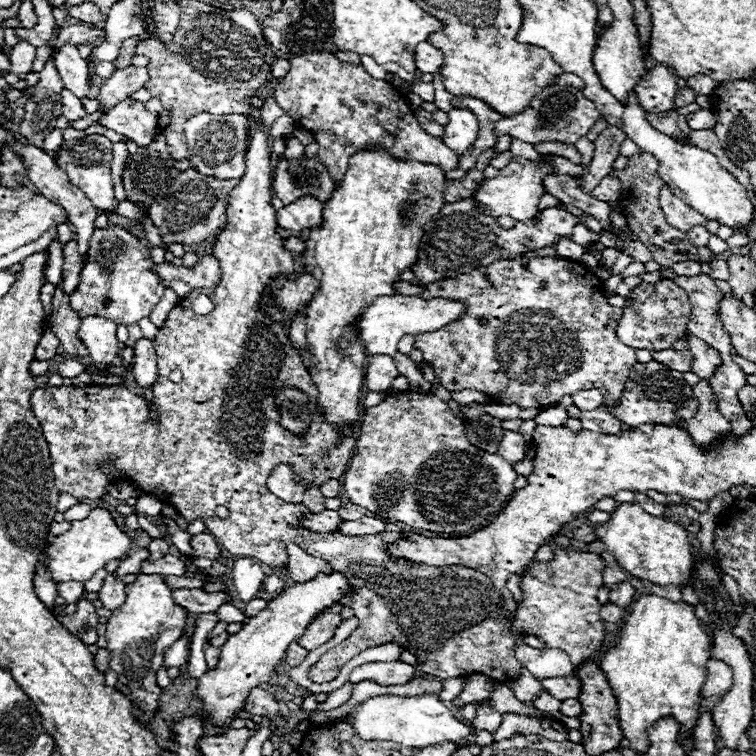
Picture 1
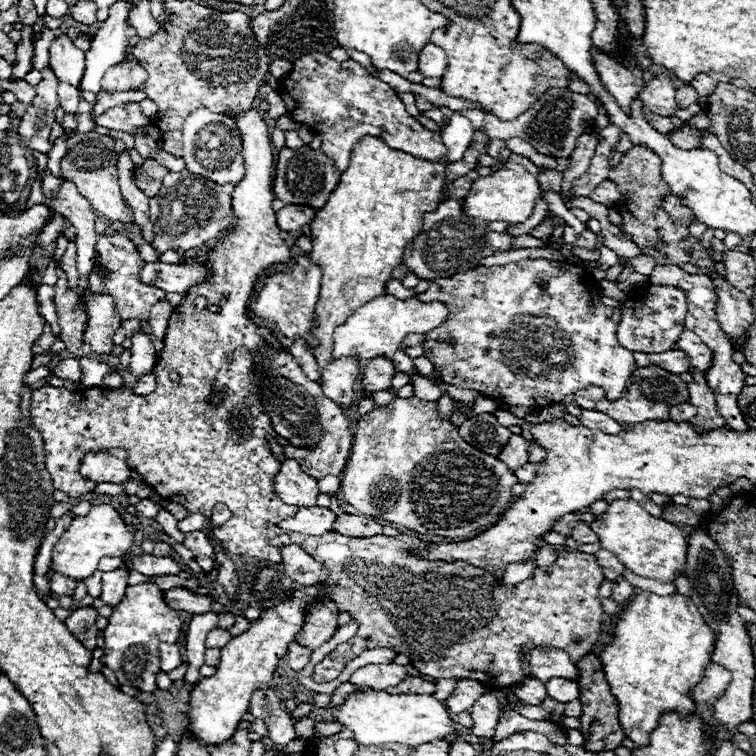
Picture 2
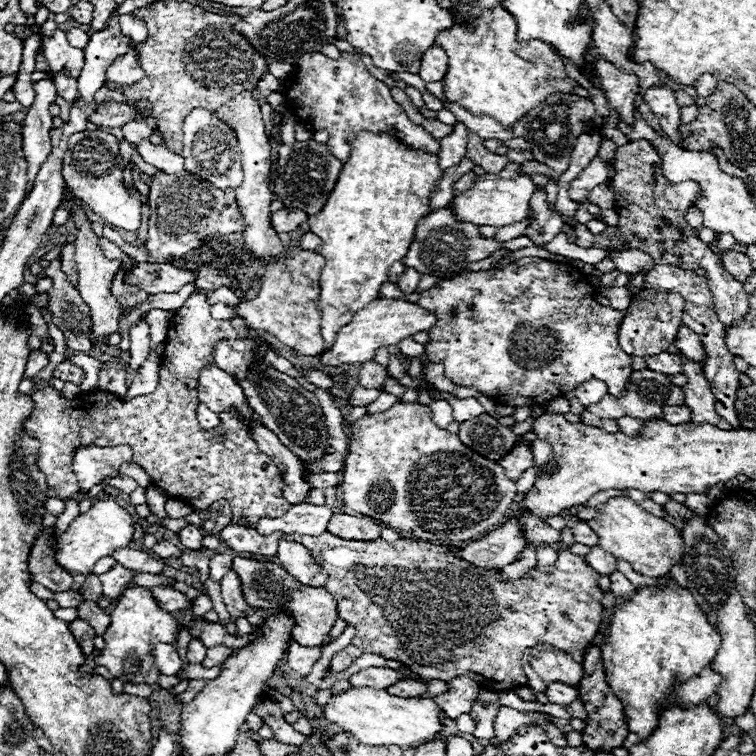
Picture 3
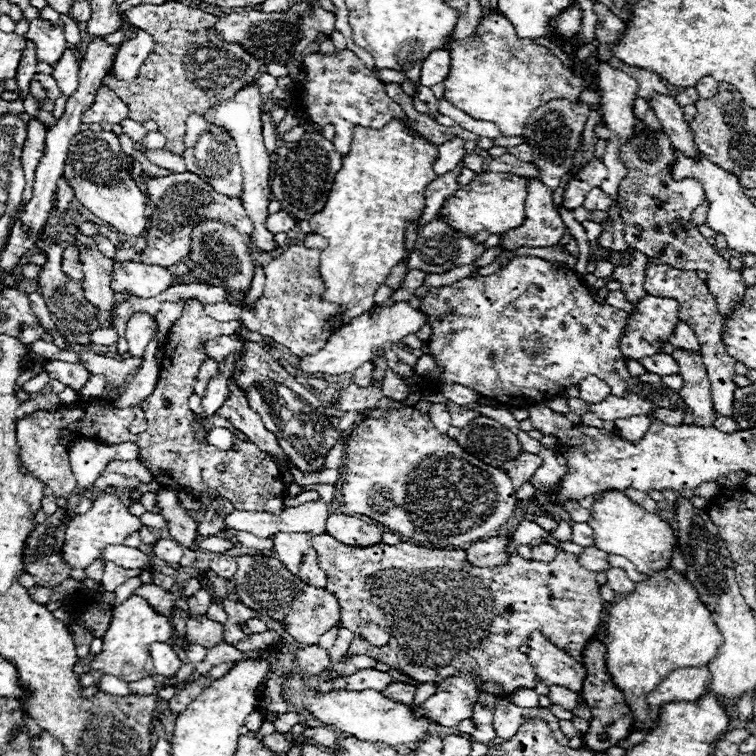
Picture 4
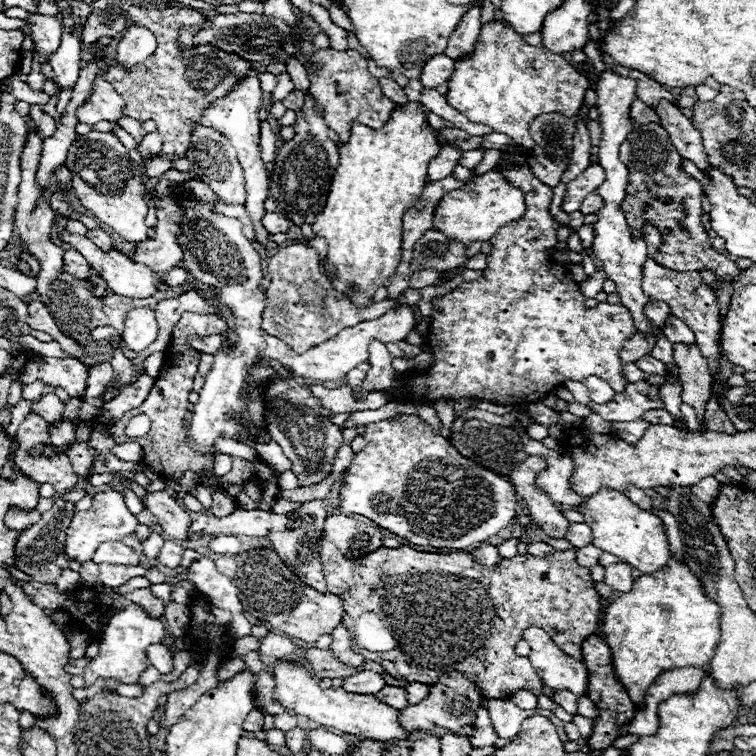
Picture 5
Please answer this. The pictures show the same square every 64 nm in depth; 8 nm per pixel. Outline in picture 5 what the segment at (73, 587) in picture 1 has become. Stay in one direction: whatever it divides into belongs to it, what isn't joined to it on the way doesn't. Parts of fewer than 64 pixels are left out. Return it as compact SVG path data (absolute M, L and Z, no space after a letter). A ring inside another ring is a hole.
M58 500L54 502L52 510L42 514L42 520L28 526L16 544L16 566L18 570L32 576L32 580L38 580L42 584L56 584L62 570L68 568L68 556L64 552L66 546L66 528L70 526L70 520L74 516L74 504Z

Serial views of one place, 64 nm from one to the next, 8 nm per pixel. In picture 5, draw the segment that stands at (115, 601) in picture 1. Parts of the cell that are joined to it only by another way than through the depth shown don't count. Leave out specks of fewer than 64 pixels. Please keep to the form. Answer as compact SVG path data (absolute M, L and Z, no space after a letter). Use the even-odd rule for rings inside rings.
M100 566L100 580L106 588L116 588L134 576L144 576L148 568L142 566Z

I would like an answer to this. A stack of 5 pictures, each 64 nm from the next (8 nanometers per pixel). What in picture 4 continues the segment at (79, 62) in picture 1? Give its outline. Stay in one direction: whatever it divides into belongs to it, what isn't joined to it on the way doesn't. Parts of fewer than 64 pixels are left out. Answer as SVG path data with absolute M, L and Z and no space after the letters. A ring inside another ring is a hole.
M36 18L30 22L30 28L24 34L24 38L36 42L38 60L42 60L50 66L54 66L54 62L58 62L58 58L62 58L62 54L66 52L64 30L58 26L50 26L42 18Z

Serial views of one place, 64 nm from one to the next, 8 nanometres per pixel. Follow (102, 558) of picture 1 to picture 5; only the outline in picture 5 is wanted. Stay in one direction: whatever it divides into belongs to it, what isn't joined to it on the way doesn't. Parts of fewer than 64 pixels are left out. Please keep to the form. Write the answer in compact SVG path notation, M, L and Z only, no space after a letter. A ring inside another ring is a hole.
M104 490L104 492L98 492L94 498L92 498L92 506L90 510L86 512L78 512L74 514L68 530L66 530L66 556L70 560L76 560L80 564L84 562L90 562L96 548L102 544L102 542L108 542L108 540L122 540L126 534L130 532L136 532L136 526L138 526L138 520L134 514L128 512L126 504L124 504L124 498L120 492L116 490Z

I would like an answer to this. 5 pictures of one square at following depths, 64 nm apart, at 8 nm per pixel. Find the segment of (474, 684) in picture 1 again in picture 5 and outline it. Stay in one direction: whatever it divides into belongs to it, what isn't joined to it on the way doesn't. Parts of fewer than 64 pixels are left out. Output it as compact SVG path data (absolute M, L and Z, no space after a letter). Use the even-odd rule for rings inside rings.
M448 672L444 674L436 684L430 686L430 694L428 698L424 698L420 704L416 706L408 706L404 710L400 710L400 722L406 730L428 730L430 724L448 728L452 732L458 732L458 728L462 728L464 724L474 724L476 718L476 710L480 706L480 694L474 686L474 682L470 682L468 678L464 678L458 672Z

